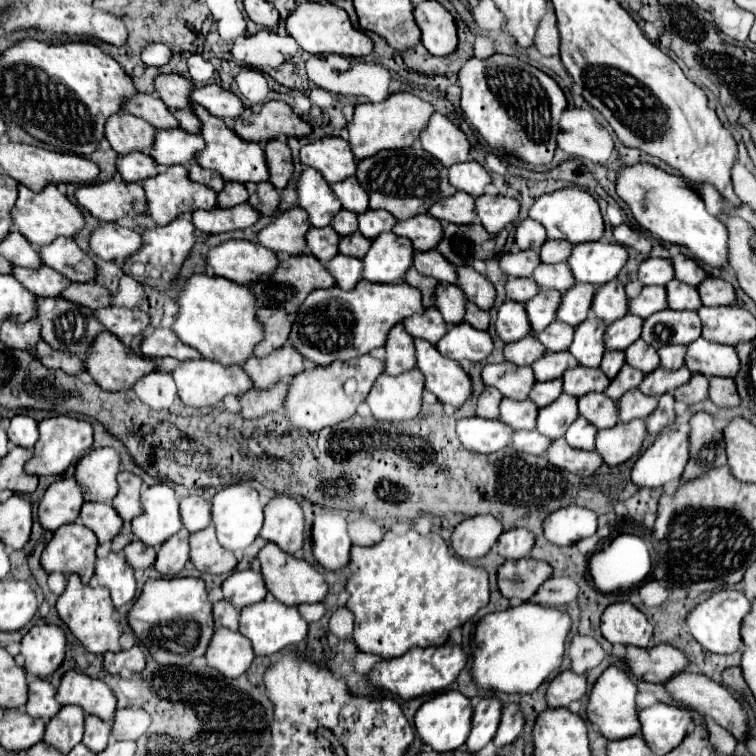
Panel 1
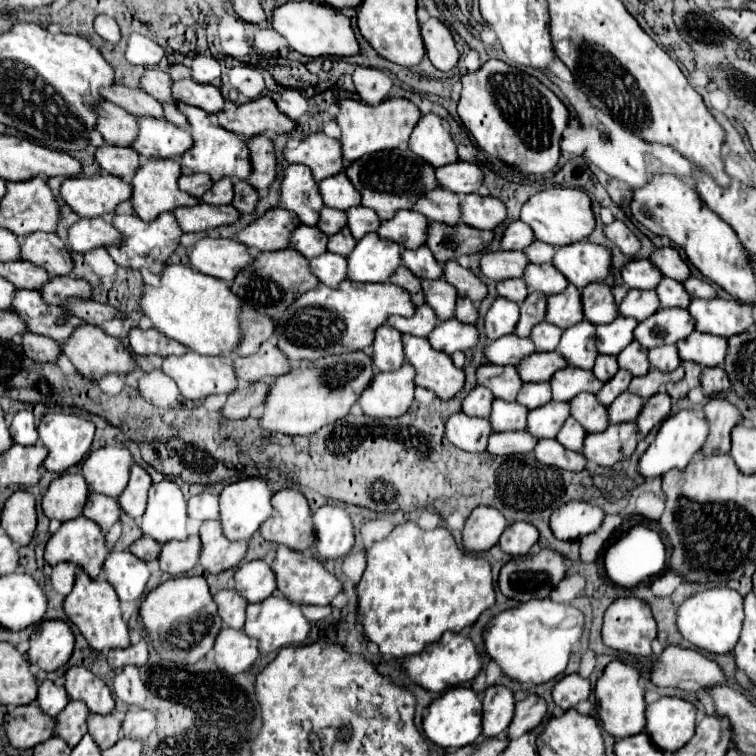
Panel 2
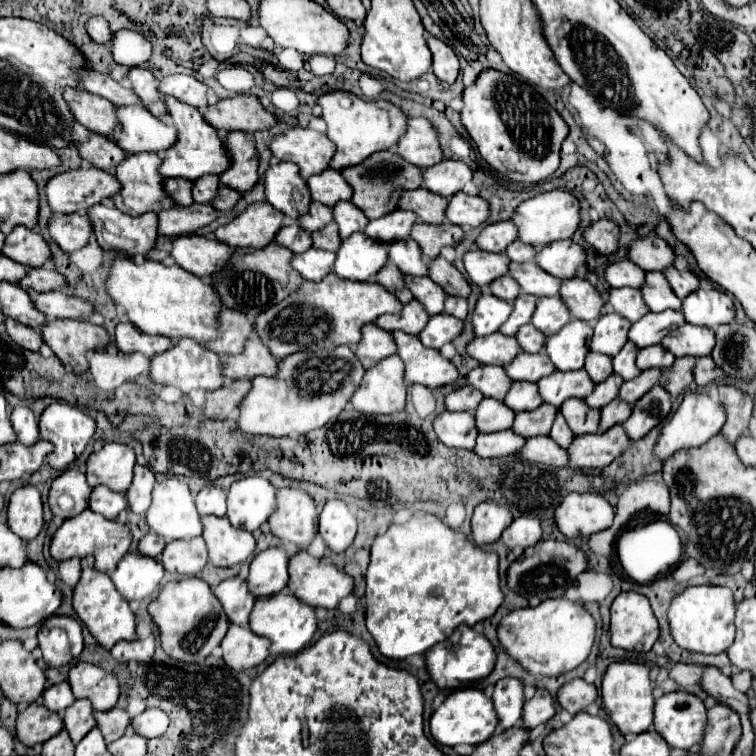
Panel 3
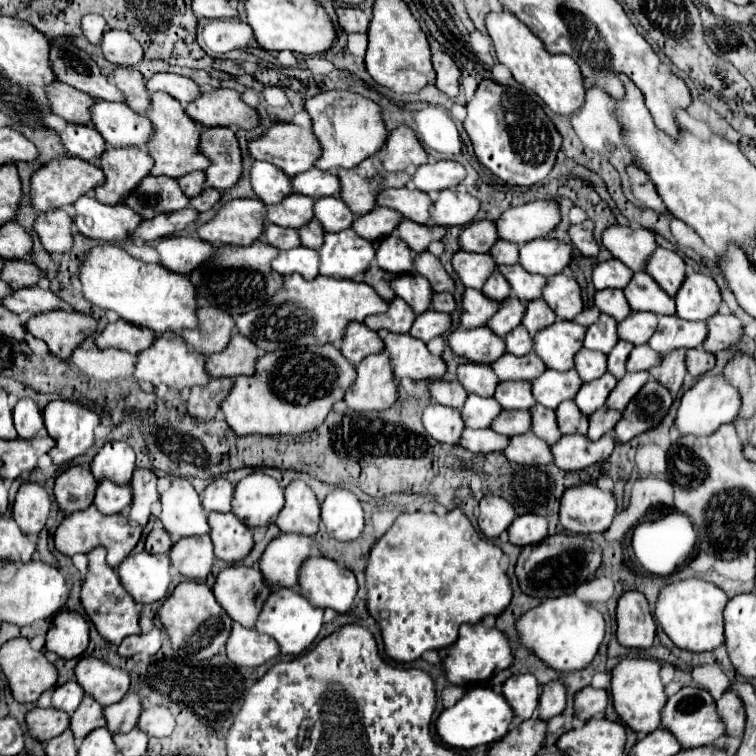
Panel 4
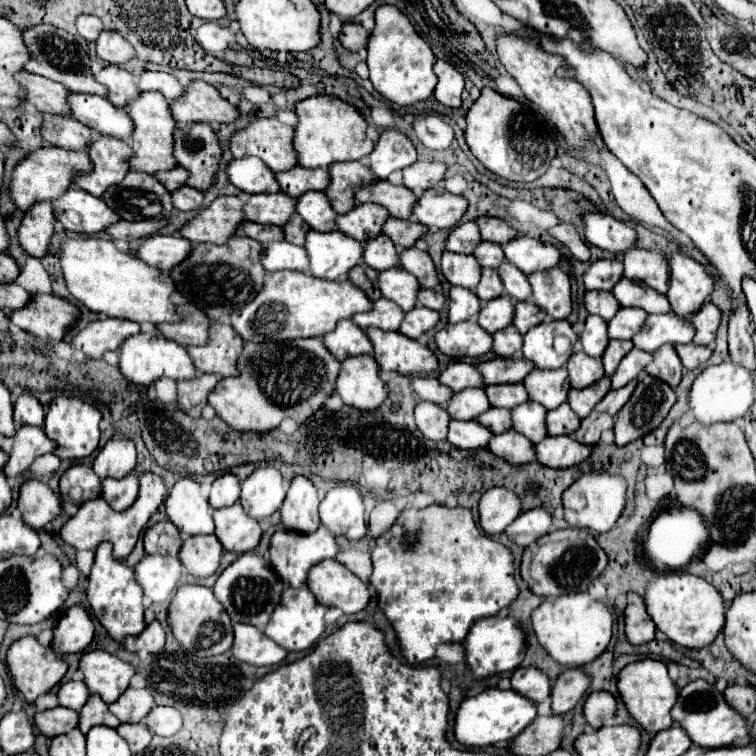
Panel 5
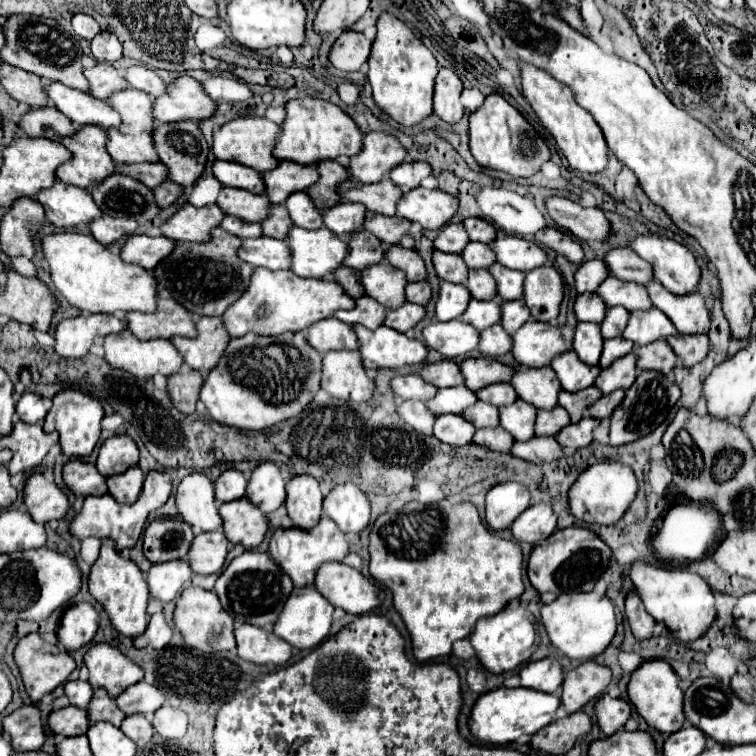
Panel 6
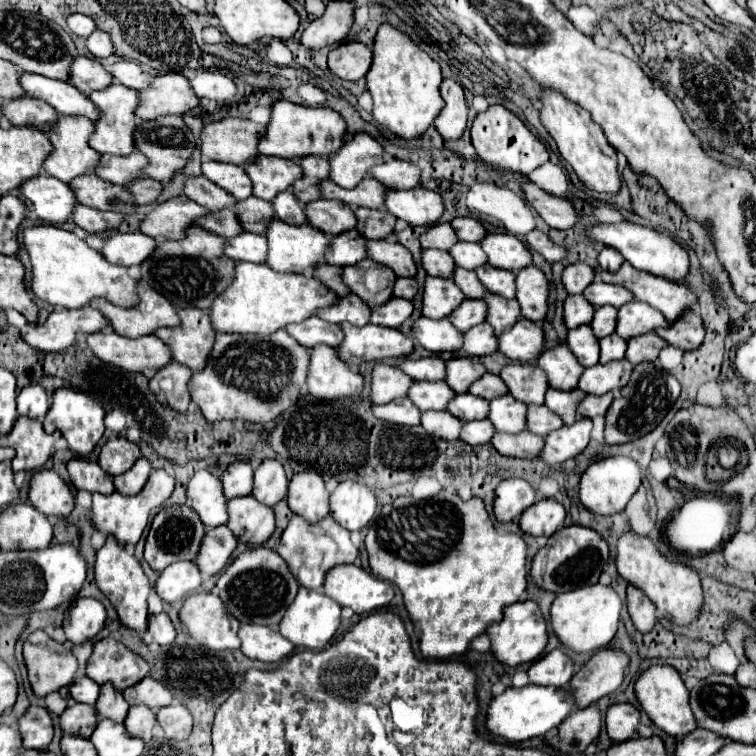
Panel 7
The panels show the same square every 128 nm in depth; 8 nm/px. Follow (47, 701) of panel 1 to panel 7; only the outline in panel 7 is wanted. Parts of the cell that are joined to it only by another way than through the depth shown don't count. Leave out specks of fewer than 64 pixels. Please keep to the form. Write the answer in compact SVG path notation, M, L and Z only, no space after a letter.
M88 676L76 680L72 686L70 686L70 696L76 700L76 702L84 702L84 704L94 704L96 698L98 698L98 690L100 686L90 680Z

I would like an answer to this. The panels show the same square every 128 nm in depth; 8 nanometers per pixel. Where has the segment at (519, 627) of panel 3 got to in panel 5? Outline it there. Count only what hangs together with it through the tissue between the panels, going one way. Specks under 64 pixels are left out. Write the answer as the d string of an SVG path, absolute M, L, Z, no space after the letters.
M584 592L566 594L566 596L558 596L552 602L550 600L542 602L532 612L532 628L536 632L540 646L558 664L578 668L592 662L606 650L612 638L612 614L608 612L608 606L604 602L598 602Z

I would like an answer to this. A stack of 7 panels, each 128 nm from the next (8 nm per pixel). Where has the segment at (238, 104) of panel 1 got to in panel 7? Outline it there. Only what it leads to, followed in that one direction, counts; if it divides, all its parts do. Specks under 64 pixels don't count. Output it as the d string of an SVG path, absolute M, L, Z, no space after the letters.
M122 60L122 62L112 64L108 70L114 76L114 84L122 84L132 90L144 90L152 84L152 78L136 62Z

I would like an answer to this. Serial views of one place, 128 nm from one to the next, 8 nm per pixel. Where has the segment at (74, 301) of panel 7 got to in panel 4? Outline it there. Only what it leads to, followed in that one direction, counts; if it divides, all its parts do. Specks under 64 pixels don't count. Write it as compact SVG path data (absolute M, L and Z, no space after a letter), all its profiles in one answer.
M98 244L80 268L84 296L104 310L114 310L122 320L144 326L156 334L196 328L196 288L186 274L176 274L162 264L146 264L132 258L116 244Z

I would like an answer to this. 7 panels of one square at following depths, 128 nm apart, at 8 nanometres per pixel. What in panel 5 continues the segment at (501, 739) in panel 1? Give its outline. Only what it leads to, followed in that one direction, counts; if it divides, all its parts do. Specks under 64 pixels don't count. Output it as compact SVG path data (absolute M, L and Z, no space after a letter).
M570 668L570 670L562 672L556 678L552 692L550 692L552 714L560 716L560 714L566 714L568 710L572 710L576 706L576 702L584 696L588 684L590 684L590 678L578 668Z

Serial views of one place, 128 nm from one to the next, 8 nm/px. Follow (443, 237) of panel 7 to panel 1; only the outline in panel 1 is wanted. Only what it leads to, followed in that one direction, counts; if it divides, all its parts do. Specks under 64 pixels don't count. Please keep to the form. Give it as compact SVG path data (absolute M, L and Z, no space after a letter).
M532 218L522 220L516 228L516 246L520 250L540 250L546 240L546 228Z

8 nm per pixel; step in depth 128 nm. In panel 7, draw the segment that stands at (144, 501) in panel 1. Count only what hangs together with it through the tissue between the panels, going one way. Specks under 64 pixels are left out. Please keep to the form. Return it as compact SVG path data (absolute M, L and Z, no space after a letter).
M198 470L186 486L188 506L200 516L204 528L216 528L228 522L226 498L222 492L220 478L208 470Z

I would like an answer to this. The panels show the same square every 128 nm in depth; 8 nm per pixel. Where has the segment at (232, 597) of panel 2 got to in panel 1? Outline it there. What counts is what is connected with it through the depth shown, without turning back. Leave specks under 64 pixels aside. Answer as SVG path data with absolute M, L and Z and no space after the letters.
M220 600L214 604L214 622L222 624L228 630L238 630L238 614L240 610L236 610L226 600Z

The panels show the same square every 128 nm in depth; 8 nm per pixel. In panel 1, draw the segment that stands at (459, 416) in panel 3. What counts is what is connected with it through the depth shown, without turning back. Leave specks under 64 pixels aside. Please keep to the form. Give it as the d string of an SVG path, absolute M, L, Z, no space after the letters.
M462 418L456 426L464 448L480 454L492 454L506 448L512 442L514 430L500 420L486 418Z

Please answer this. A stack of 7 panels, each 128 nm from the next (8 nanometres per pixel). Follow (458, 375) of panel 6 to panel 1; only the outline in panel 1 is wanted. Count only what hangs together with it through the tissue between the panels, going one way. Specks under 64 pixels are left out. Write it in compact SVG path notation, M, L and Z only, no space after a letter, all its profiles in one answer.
M512 362L502 364L486 364L482 370L482 378L486 386L498 388L506 398L526 400L532 386L536 384L534 370L528 366L516 366Z

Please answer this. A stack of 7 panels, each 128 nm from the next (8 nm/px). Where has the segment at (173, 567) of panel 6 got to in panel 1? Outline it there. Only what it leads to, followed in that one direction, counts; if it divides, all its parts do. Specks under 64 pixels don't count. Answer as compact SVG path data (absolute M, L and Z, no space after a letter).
M110 552L106 558L100 558L96 562L94 578L98 586L104 586L110 590L110 598L114 608L120 608L128 604L136 594L136 578L134 570L124 560L124 554Z

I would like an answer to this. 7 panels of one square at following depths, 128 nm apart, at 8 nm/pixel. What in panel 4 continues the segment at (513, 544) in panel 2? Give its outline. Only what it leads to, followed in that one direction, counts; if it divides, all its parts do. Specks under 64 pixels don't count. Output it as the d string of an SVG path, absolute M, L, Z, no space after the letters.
M524 514L524 516L518 516L506 532L508 532L510 544L522 548L544 540L548 536L548 522L538 514Z

